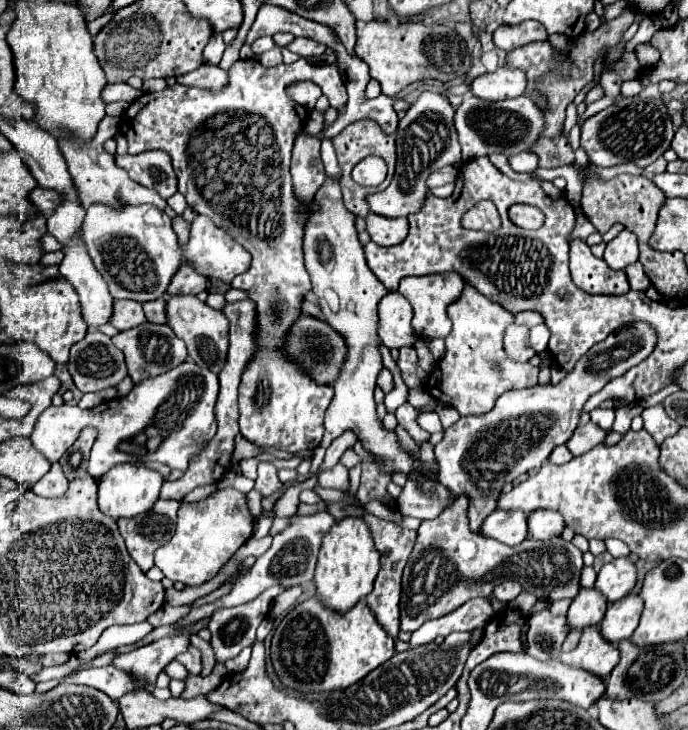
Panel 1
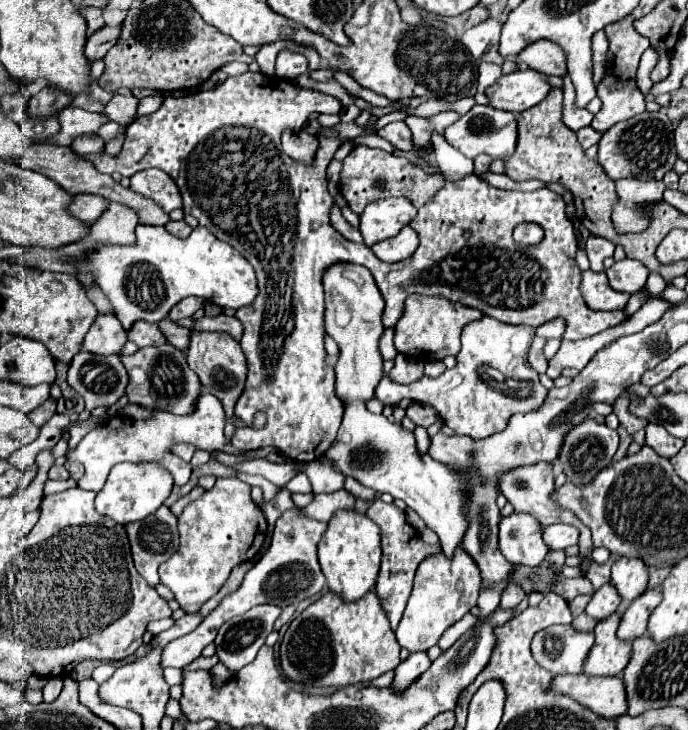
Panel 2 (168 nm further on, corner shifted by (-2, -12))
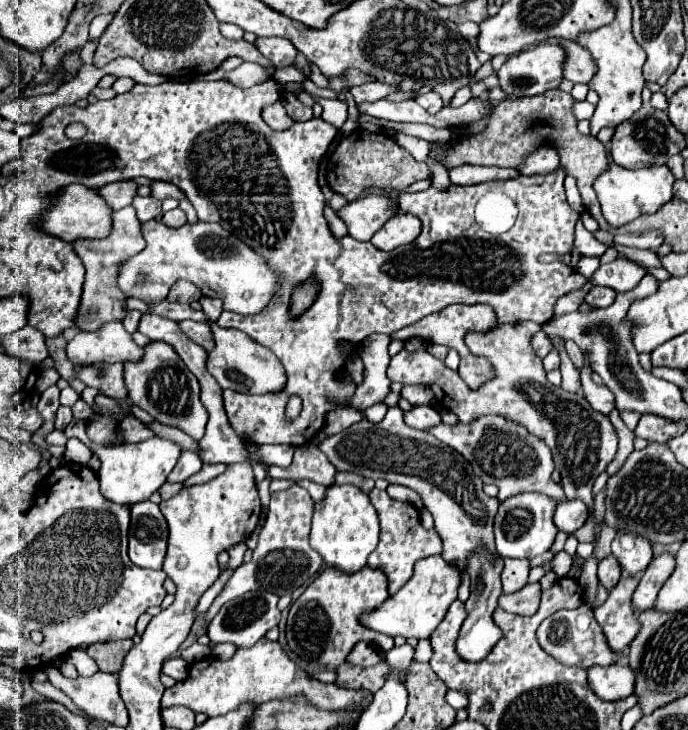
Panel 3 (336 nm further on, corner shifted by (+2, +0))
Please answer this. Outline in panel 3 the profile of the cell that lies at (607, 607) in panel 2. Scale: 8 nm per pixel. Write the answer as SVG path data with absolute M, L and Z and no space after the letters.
M612 554L600 560L600 564L598 564L598 580L600 580L600 584L606 586L606 590L612 590L618 584L620 576L622 576L620 562Z

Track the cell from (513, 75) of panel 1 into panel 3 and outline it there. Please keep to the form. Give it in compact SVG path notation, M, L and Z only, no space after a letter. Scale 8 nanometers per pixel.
M556 42L538 44L538 46L534 46L526 52L520 52L520 54L516 54L516 56L512 56L504 62L504 66L498 72L500 88L504 92L508 92L510 96L516 96L516 98L538 96L538 94L544 94L548 90L554 90L554 88L560 86L560 82L564 78L562 76L564 60L566 60L566 52L560 44L556 44Z

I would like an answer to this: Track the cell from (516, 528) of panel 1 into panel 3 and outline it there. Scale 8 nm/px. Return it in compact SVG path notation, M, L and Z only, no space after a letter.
M526 492L526 494L518 494L518 496L504 500L498 508L496 524L494 524L496 550L500 552L500 556L534 558L546 552L558 534L558 528L552 522L554 508L556 508L556 500L540 492Z

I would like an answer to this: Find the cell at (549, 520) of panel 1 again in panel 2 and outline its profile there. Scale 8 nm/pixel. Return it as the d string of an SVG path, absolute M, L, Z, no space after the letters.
M552 524L542 530L542 540L550 548L550 552L564 550L578 542L578 530L568 524Z

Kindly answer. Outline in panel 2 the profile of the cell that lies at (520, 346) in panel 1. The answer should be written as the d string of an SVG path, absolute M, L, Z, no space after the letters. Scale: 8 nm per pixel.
M534 338L532 340L532 344L530 344L530 350L528 350L528 364L538 372L538 374L542 374L542 372L546 372L546 368L548 368L548 360L544 358L544 354L542 354L542 346L544 346L544 338Z

